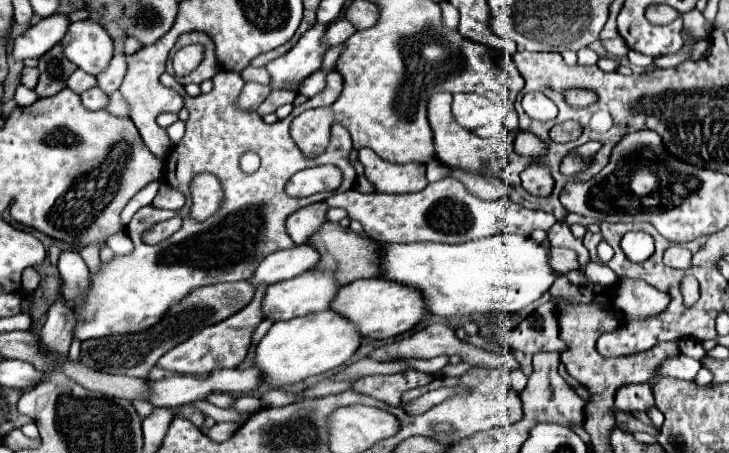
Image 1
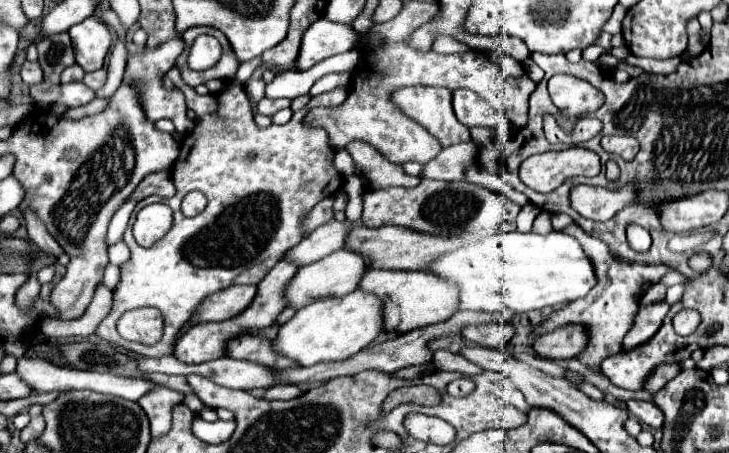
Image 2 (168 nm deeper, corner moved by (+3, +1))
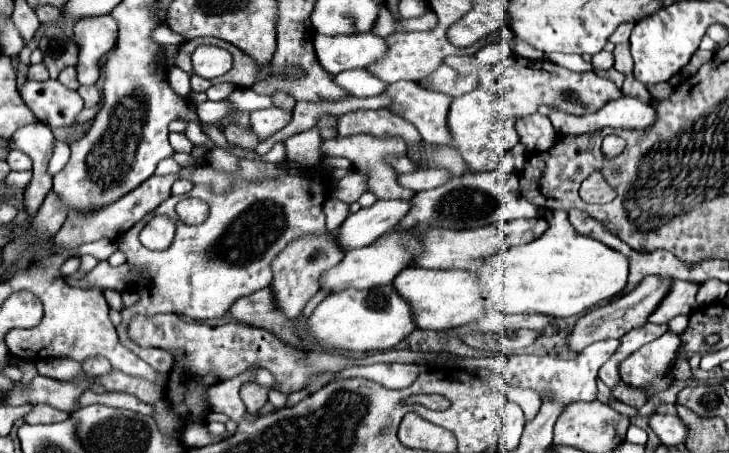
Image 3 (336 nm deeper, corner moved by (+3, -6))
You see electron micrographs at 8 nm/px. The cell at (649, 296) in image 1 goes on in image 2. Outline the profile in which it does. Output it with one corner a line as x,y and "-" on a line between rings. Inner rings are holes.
665,301
661,305
653,305
653,309
639,307
639,317
623,341
623,351
631,351
631,349
647,343
659,331
667,311
669,311
669,305

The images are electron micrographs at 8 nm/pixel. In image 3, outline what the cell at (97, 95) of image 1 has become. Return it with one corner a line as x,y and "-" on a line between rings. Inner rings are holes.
27,80
19,94
35,118
47,122
51,128
73,126
77,114
83,110
83,98
79,92
61,86
59,80

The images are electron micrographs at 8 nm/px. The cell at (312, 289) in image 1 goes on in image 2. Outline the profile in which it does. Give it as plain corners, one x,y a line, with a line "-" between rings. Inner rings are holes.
341,249
335,251
331,255
327,255
325,259
319,259
317,263
305,265
297,271
297,275
289,281
287,289
285,289
285,299
287,305
293,309
301,309
309,303
313,303
315,299
323,299
323,297
341,297
345,293
351,293
353,289
357,289
363,273
369,269
367,267
367,257
349,249

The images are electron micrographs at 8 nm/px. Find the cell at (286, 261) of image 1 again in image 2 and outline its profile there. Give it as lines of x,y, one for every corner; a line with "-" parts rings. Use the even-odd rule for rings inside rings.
333,219
331,223
325,223
325,225
317,227
299,245
295,245
293,249
289,249
285,253
285,257
291,259
299,267
309,265
309,263
315,263
315,261
331,255
333,251
343,249
351,227
353,227
353,223
349,223
347,219
345,221

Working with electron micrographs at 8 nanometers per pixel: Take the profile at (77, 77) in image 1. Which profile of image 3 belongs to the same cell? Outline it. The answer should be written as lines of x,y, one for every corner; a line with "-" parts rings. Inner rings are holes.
71,66
71,68
65,68
61,70
59,74
59,82
71,90
77,90
79,88
79,82
77,82
77,70

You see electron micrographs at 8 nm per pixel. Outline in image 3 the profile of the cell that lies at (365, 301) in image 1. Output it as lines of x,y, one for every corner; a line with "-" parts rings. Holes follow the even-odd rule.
405,268
393,280
393,290
409,302
413,320
421,330
437,330
443,332
445,328
457,328
469,322
475,322
485,314
485,306
481,304
481,290
473,274
465,270
423,270
423,268
-
443,324
443,326
435,326
-
457,324
457,326
445,326

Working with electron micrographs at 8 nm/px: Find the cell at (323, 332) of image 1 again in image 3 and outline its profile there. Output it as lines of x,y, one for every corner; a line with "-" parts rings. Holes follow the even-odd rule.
389,286
329,294
307,318
309,336
329,352
339,350
367,354
377,350
391,350
413,330
415,322
411,318
409,304

